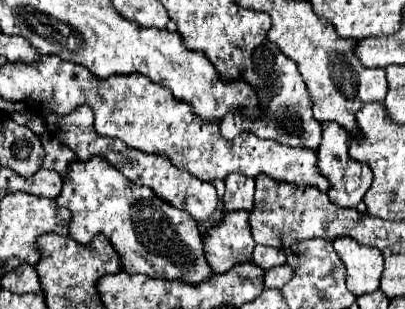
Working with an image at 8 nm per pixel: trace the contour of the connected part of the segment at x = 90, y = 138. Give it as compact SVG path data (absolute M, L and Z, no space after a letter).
M77 107L71 115L47 115L45 127L51 135L55 135L63 145L67 145L77 159L87 161L93 155L107 155L109 145L93 129L91 107Z

